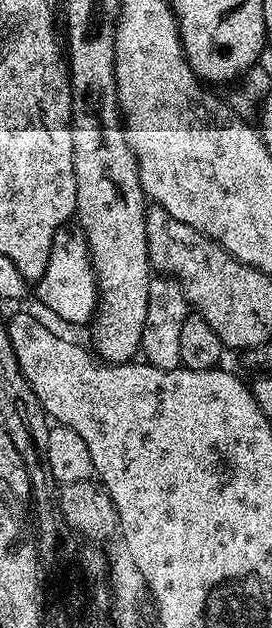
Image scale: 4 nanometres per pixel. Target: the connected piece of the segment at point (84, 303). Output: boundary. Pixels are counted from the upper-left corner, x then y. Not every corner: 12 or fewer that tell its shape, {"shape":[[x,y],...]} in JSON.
{"shape":[[61,227],[36,282],[62,321],[96,309],[96,282],[81,232]]}

